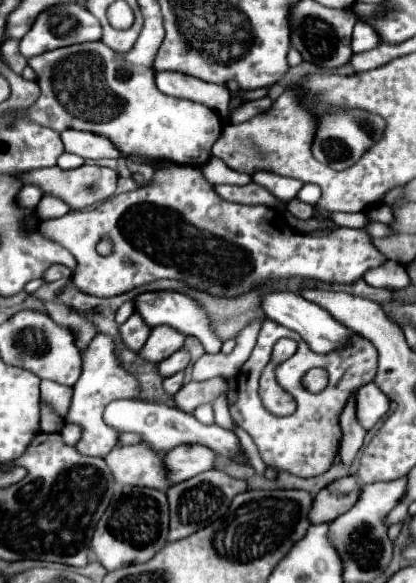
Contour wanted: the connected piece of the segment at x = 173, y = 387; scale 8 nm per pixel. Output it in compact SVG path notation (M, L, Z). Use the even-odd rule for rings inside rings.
M175 373L173 377L167 377L163 381L163 389L167 395L175 395L181 389L181 385L183 385L183 373Z

